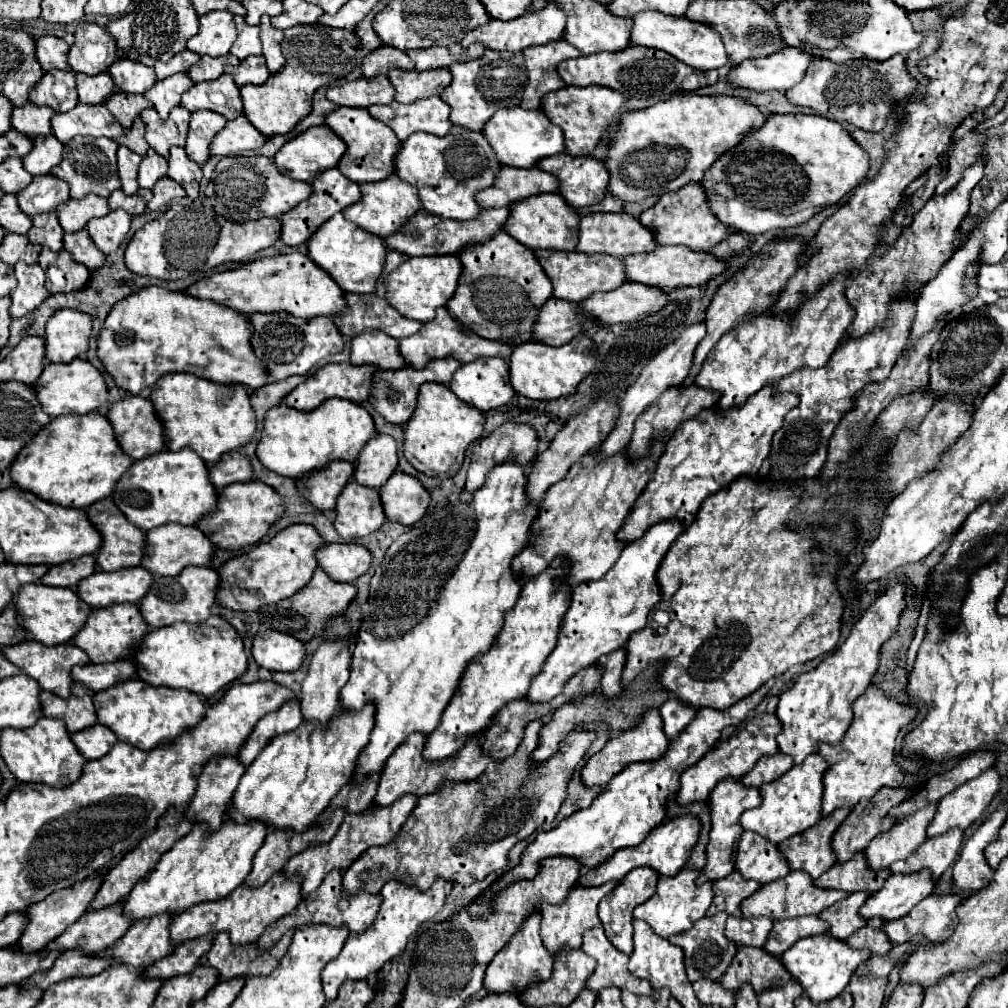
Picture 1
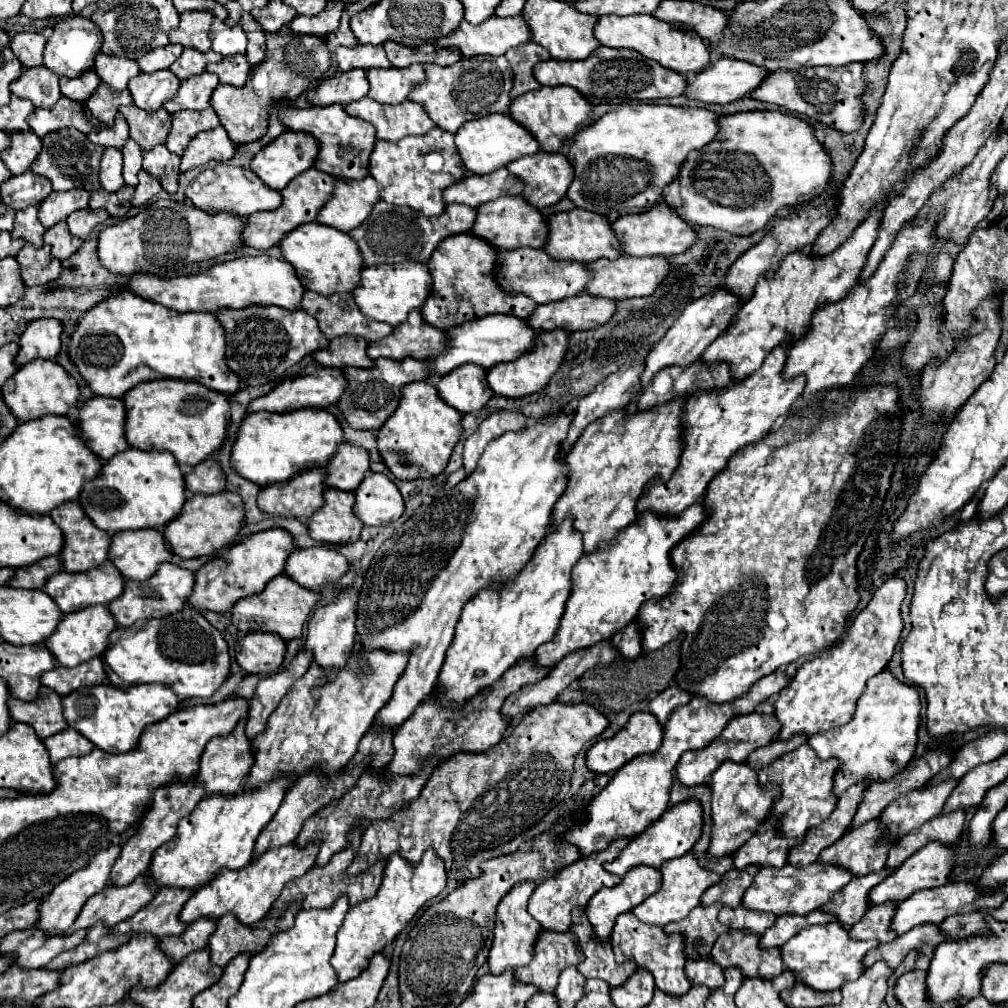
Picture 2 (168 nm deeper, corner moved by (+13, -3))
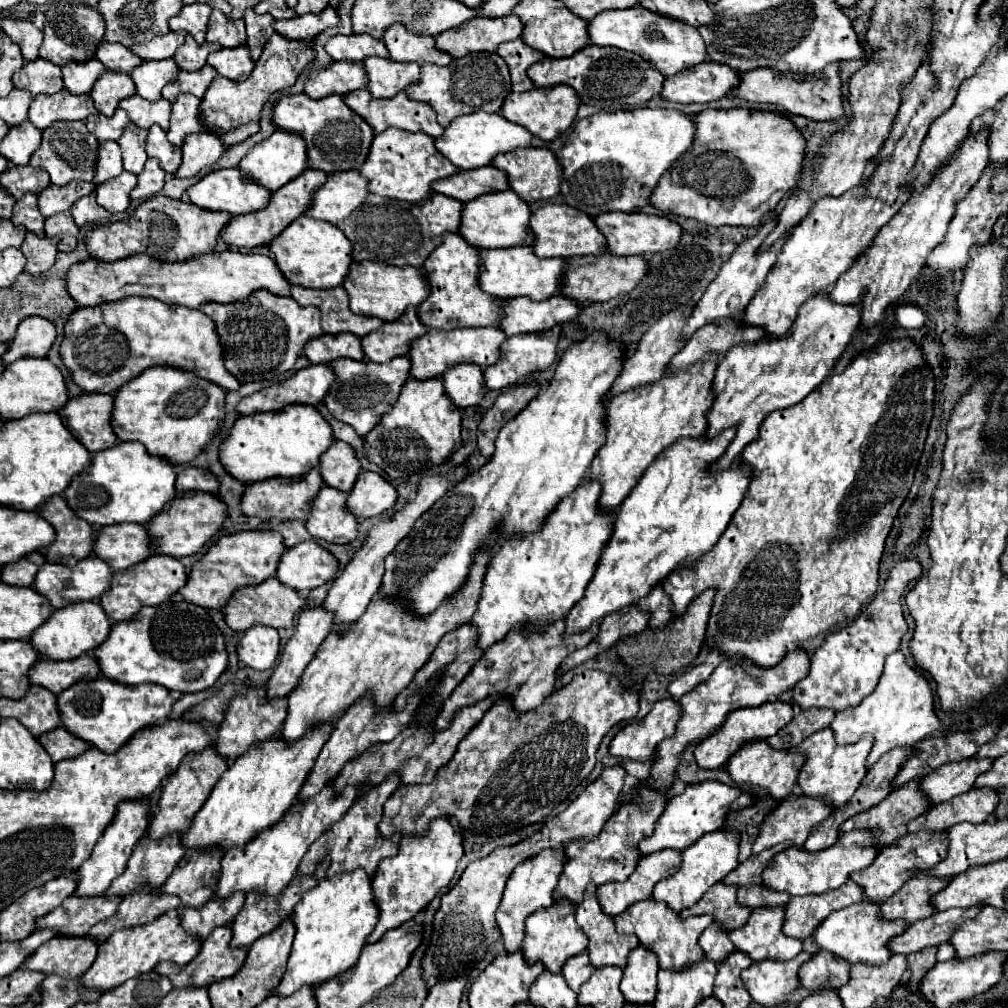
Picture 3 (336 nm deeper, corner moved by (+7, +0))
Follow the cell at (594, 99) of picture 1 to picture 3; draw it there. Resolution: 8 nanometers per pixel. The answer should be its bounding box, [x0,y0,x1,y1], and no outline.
[501,85,581,141]

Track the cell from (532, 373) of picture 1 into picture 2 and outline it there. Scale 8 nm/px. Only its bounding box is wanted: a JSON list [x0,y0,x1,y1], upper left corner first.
[487,330,567,398]

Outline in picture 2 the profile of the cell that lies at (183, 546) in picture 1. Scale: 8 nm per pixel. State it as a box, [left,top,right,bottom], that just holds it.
[109,530,171,580]

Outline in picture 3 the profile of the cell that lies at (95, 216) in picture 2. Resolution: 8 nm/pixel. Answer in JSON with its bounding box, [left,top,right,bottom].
[71,193,111,227]

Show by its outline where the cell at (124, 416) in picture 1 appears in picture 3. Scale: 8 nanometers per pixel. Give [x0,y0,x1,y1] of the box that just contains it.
[61,393,119,453]

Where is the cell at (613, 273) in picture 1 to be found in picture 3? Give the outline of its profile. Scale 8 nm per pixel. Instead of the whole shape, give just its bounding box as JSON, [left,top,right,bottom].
[479,247,567,301]

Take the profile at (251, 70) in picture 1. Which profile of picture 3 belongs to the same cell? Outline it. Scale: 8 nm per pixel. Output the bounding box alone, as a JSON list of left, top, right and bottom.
[207,47,255,81]

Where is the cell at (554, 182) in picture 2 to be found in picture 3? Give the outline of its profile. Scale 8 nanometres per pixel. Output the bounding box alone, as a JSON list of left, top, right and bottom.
[493,147,563,203]

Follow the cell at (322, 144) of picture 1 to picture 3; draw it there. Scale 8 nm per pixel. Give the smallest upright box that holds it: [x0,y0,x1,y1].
[239,129,307,191]

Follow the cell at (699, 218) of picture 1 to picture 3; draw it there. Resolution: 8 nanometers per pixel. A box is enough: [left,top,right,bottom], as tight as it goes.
[595,213,681,255]

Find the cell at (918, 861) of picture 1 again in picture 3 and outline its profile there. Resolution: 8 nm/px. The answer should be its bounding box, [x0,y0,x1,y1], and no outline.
[909,789,997,833]

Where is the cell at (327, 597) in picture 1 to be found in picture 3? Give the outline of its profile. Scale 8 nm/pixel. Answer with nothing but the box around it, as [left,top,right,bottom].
[223,577,307,631]

